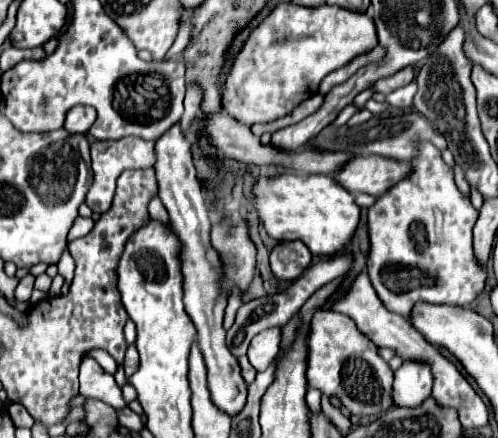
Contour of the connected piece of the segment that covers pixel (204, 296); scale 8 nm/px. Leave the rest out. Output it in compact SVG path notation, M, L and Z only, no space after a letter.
M172 125L156 139L156 181L158 181L158 195L168 209L172 229L178 233L182 241L182 273L184 273L184 305L186 313L194 321L198 329L198 347L204 355L208 367L208 387L210 397L218 409L228 415L240 413L246 401L246 383L240 375L240 365L236 357L228 351L224 343L226 331L222 329L222 317L226 301L220 297L220 261L216 261L216 253L208 249L208 229L210 217L204 205L204 197L200 191L200 183L194 169L192 149L186 141L180 125Z

